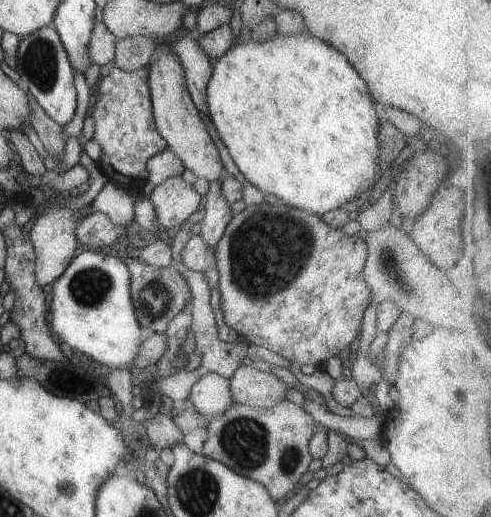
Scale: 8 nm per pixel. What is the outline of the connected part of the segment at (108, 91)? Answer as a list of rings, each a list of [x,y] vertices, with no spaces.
[[[148,65],[130,73],[113,67],[110,69],[108,75],[101,77],[96,83],[96,91],[90,103],[91,106],[88,115],[94,119],[92,139],[101,147],[101,158],[97,165],[104,169],[104,173],[106,173],[106,167],[110,167],[114,173],[118,173],[122,177],[146,180],[146,161],[167,147],[167,143],[163,141],[162,136],[155,128],[147,84],[147,67]]]

